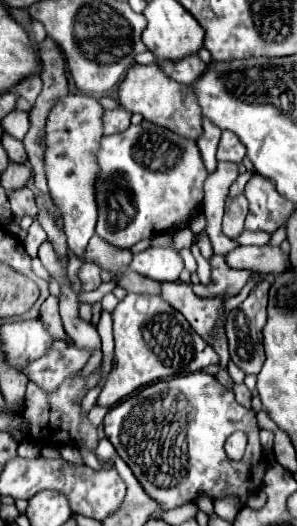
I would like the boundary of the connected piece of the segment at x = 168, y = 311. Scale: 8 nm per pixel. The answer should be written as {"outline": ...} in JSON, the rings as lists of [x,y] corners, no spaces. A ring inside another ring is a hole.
{"outline":[[[127,294],[113,312],[115,334],[115,368],[105,382],[97,404],[115,406],[131,392],[169,376],[191,374],[209,364],[217,364],[219,356],[211,344],[205,342],[185,320],[181,312],[163,302],[157,294],[139,296]],[[149,328],[149,330],[147,330]]]}

